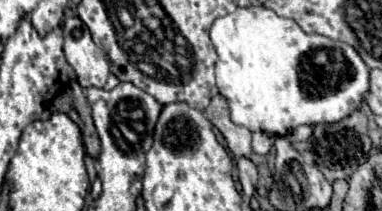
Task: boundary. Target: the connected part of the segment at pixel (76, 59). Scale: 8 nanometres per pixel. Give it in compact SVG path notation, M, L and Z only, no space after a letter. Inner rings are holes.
M68 17L62 25L62 31L64 55L76 71L80 87L104 87L110 75L110 61L106 51L92 41L90 31L86 25L82 25L82 21L78 21L78 17Z

